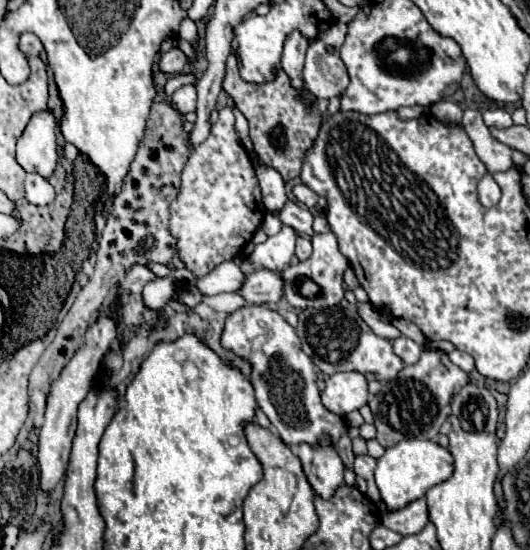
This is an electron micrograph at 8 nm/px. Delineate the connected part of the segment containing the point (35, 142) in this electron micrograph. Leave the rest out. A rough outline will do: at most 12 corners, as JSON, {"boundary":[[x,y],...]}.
{"boundary":[[37,112],[17,140],[25,172],[57,166],[55,118]]}

